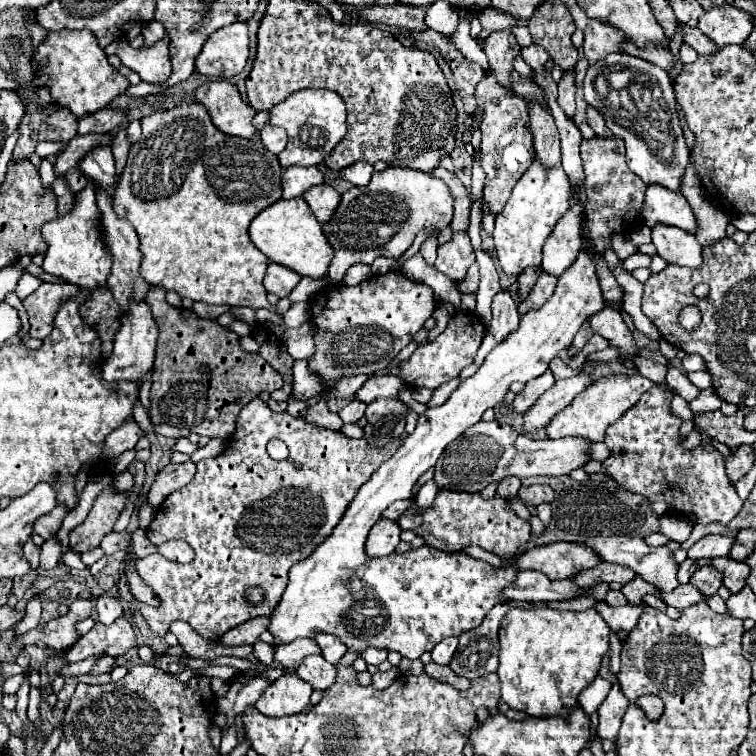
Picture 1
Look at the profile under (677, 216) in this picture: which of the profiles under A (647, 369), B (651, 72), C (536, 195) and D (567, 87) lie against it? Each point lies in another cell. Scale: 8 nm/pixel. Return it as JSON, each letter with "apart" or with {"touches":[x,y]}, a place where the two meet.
{"A":"apart","B":{"touches":[663,185]},"C":"apart","D":"apart"}

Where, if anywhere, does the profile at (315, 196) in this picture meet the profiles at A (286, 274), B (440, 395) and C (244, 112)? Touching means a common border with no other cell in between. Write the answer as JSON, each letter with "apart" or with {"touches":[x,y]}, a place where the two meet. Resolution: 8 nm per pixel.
{"A":"apart","B":"apart","C":"apart"}

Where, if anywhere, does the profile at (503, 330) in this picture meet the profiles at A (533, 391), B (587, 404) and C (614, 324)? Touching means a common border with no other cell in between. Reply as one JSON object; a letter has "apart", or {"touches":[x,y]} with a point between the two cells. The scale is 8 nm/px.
{"A":"apart","B":"apart","C":"apart"}

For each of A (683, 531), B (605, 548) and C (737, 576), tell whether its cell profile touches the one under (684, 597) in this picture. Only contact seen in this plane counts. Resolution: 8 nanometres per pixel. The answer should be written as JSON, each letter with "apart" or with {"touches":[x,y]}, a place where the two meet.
{"A":"apart","B":{"touches":[671,590]},"C":"apart"}

